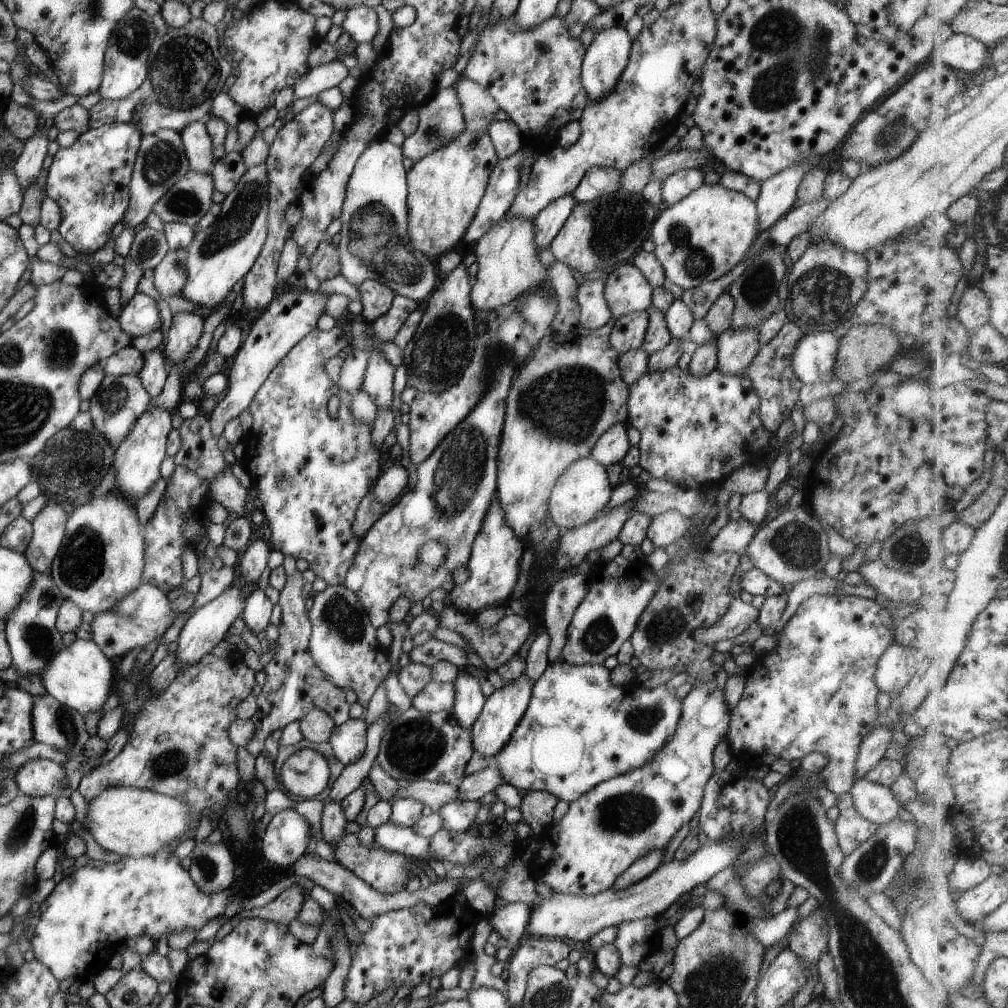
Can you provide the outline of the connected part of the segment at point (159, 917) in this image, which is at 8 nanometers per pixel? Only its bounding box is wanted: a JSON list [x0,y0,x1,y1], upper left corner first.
[26,847,232,984]

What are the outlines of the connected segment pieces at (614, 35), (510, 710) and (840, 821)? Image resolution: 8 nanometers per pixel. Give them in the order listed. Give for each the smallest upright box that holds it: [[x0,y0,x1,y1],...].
[[580,26,631,103],[469,673,532,761],[834,792,878,857]]

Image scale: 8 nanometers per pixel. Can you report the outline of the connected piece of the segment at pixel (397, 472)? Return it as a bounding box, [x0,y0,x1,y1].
[372,465,407,504]

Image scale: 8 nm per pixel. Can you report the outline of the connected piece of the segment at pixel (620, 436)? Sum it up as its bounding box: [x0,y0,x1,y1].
[590,422,630,467]

